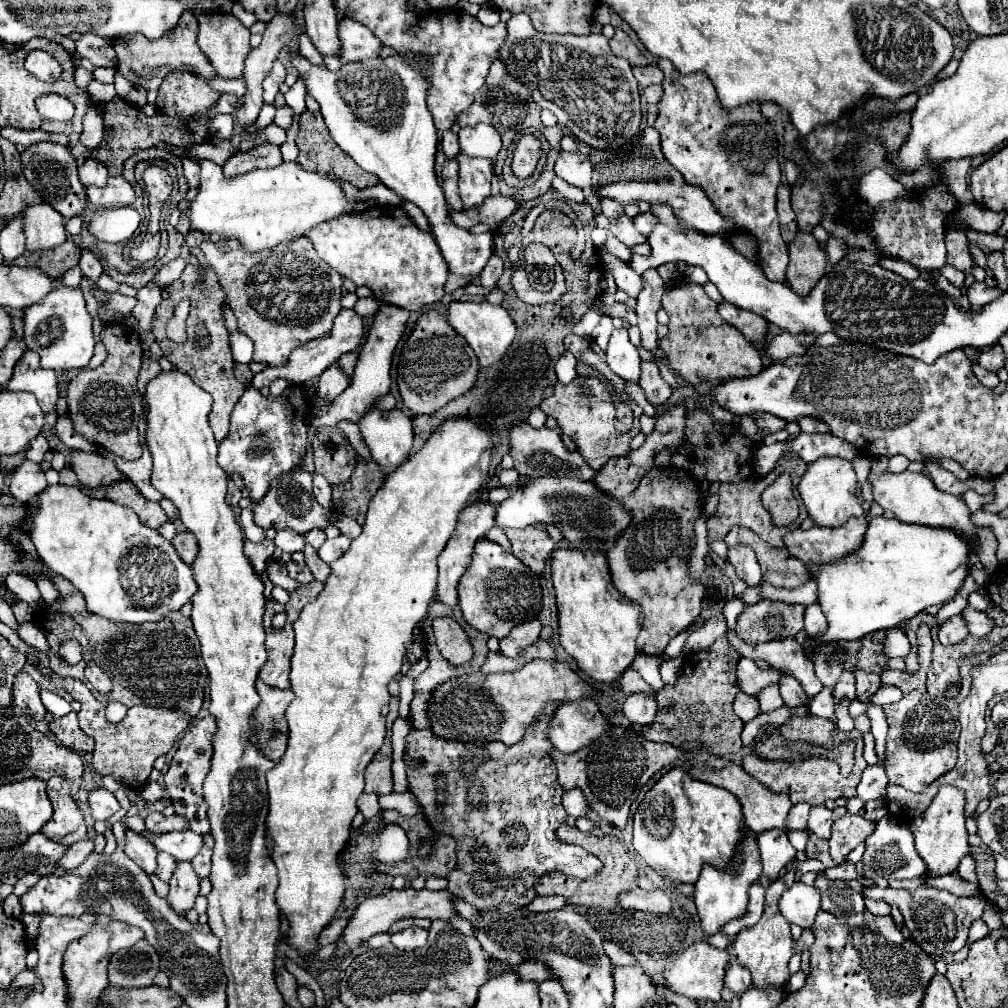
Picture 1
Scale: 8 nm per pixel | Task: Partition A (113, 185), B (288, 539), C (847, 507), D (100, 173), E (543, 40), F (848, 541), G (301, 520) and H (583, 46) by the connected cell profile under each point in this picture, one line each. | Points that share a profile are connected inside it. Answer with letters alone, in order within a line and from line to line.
A
B
C
D
E H
F
G

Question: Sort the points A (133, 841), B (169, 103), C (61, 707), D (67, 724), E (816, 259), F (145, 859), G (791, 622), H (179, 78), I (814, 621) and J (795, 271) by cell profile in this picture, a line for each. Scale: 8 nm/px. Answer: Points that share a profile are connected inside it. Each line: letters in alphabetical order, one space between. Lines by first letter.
A F
B H
C
D
E J
G
I

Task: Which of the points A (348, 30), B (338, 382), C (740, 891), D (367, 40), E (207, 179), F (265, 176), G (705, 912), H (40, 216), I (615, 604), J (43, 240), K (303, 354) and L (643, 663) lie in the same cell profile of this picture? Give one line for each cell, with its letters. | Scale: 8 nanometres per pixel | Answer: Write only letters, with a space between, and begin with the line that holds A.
A D
B
C G
E F
H J
I
K
L

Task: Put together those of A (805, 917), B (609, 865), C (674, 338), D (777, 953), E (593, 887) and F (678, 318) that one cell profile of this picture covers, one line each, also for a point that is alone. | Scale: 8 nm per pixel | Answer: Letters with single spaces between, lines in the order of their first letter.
A
B E
C F
D

